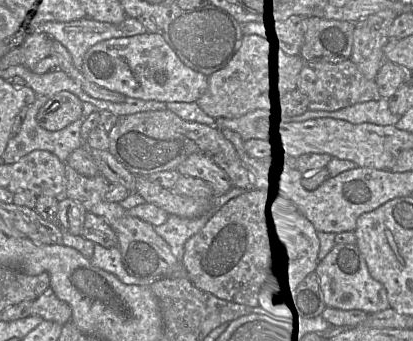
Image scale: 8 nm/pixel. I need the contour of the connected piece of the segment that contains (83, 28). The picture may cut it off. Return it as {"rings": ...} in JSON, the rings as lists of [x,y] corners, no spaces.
{"rings":[[[126,17],[119,23],[106,23],[91,18],[70,22],[45,22],[29,25],[34,31],[44,32],[64,46],[75,67],[80,68],[87,50],[95,44],[111,38],[130,37],[146,33],[146,28],[136,19]]]}

